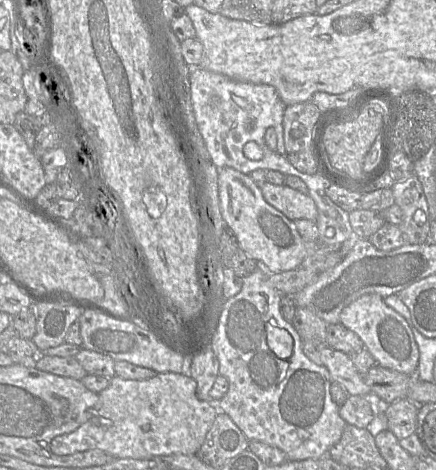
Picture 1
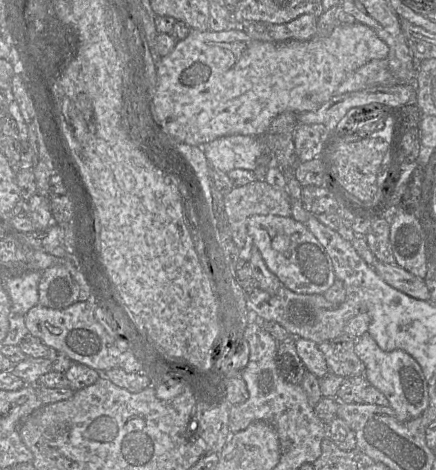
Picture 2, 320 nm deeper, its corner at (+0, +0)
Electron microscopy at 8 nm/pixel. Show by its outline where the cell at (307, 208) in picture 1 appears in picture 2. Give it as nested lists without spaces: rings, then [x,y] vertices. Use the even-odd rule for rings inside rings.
[[[256,180],[233,190],[224,196],[224,209],[231,230],[232,239],[239,251],[239,259],[248,261],[248,252],[253,242],[248,234],[247,221],[253,215],[291,216],[291,206],[285,189],[274,188],[264,180]]]

